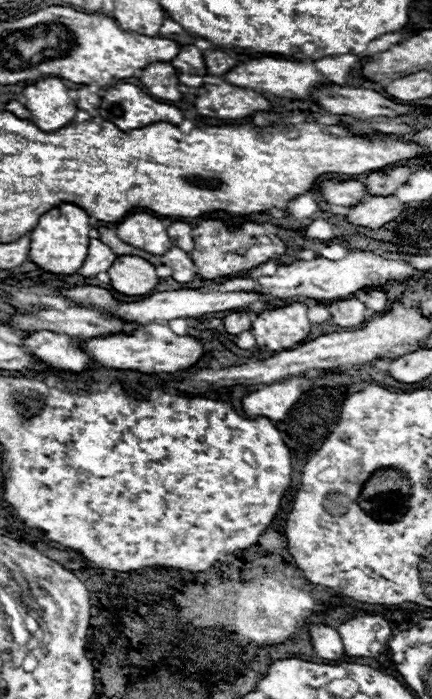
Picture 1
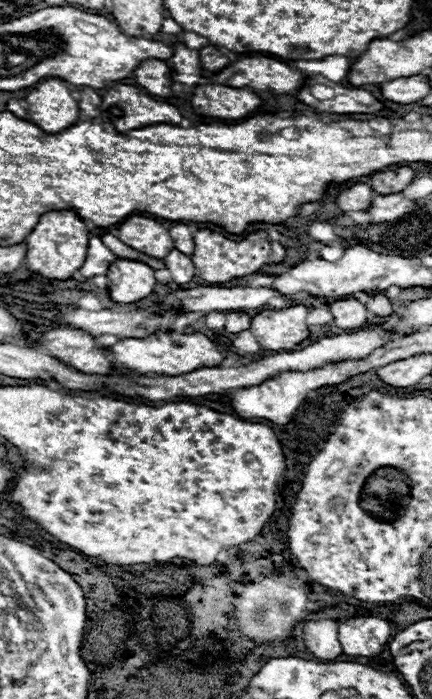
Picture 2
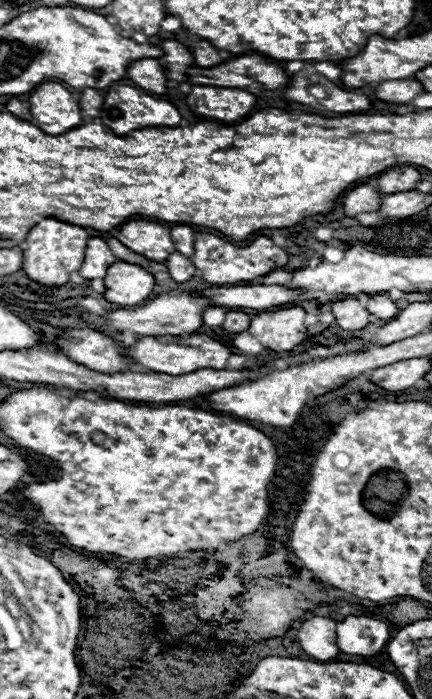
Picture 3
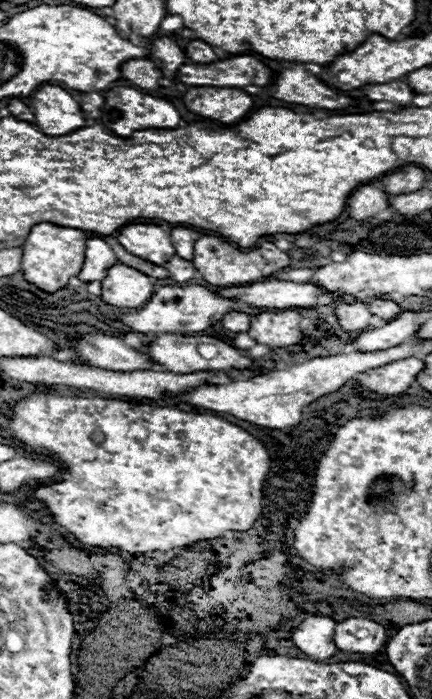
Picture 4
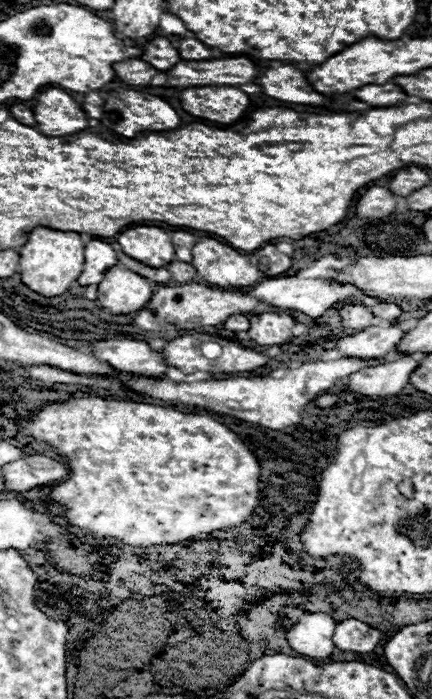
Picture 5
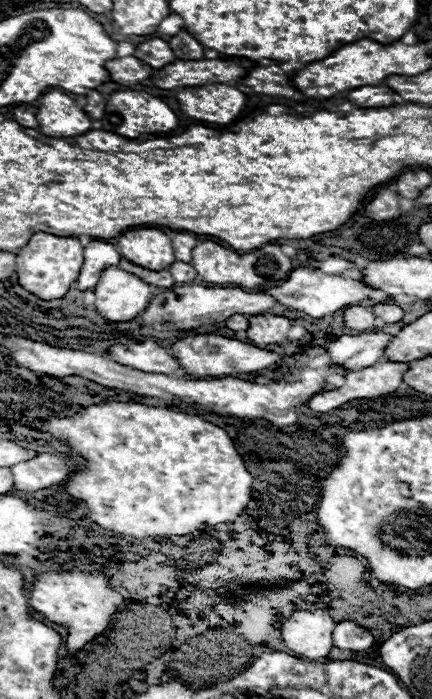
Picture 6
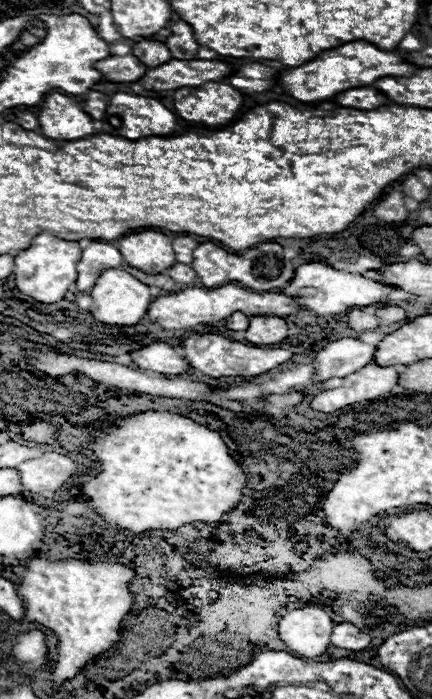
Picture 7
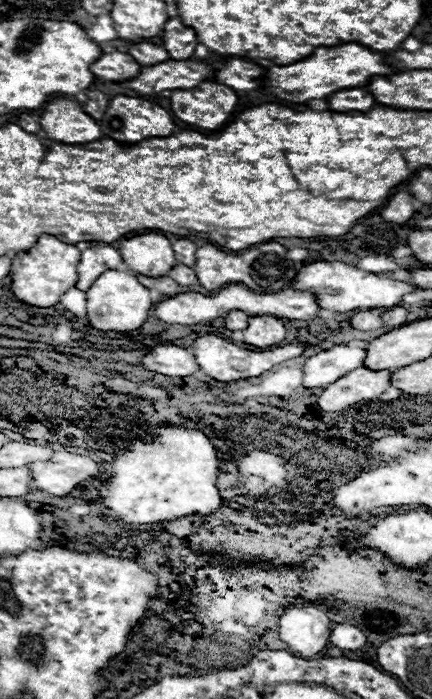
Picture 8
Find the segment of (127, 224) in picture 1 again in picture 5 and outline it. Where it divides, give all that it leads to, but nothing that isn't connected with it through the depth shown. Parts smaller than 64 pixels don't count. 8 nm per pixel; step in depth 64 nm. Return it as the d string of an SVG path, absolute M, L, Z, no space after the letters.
M158 226L128 227L118 234L118 244L126 256L152 268L162 268L176 260L170 233Z

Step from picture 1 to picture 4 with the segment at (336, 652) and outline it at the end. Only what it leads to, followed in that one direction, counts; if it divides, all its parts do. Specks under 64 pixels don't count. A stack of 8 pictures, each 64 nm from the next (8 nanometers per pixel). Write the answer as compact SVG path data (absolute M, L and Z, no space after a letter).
M310 616L292 632L292 642L312 660L326 660L338 650L334 644L334 626L336 622L328 616Z

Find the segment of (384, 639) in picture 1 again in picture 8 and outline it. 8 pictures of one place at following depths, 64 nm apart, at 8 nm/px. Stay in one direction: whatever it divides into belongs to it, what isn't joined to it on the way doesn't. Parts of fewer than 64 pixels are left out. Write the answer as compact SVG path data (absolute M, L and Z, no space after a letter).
M344 622L344 624L336 624L332 628L330 644L340 650L358 650L366 644L366 636L356 626L350 626Z

